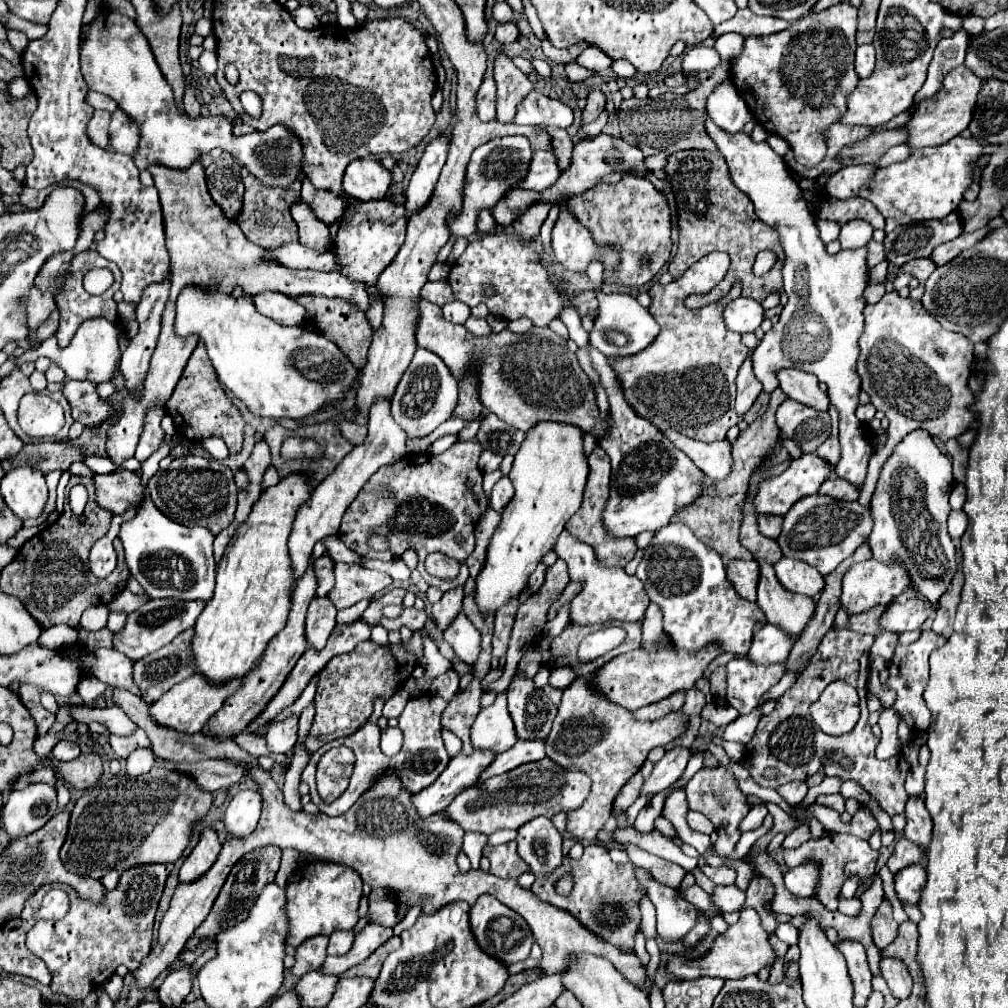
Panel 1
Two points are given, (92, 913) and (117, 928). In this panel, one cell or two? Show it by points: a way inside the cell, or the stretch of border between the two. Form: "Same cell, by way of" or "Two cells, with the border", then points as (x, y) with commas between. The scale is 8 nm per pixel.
Same cell, by way of (119, 923)

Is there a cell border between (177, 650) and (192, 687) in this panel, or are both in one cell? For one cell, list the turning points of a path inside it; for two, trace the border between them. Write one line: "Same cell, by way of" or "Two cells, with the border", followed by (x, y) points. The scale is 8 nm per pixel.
Two cells, with the border (149, 705), (154, 704), (165, 692), (171, 690), (173, 686), (184, 682), (194, 673)

